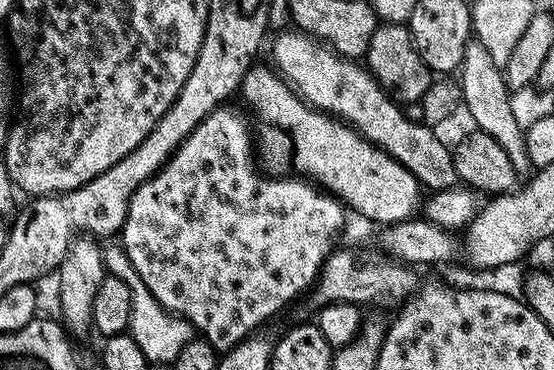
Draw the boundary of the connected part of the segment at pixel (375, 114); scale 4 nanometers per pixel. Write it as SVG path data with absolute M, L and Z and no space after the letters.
M291 30L292 32L280 32L276 37L271 37L270 48L272 44L271 63L282 73L285 80L296 89L297 93L303 99L307 100L313 108L327 112L328 115L337 117L344 121L345 124L352 125L361 136L370 141L372 144L384 149L397 160L425 189L432 192L444 192L447 188L455 188L458 184L458 177L453 160L453 149L444 145L438 137L435 136L433 129L429 125L411 121L407 117L405 109L397 101L393 100L381 84L372 77L363 63L355 60L348 60L339 51L335 52L335 47L329 46L315 40L313 36L308 36L302 30Z

